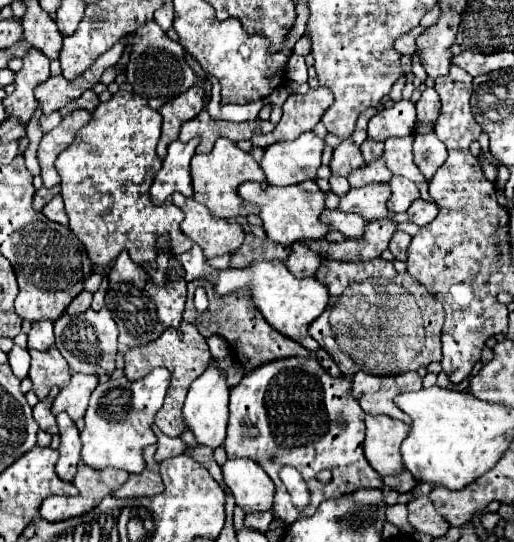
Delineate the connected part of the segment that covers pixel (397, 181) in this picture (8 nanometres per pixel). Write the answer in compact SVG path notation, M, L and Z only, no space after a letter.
M392 176L390 180L390 188L392 188L392 196L388 200L388 210L390 212L406 212L408 206L420 198L420 192L418 188L402 178L402 176Z

